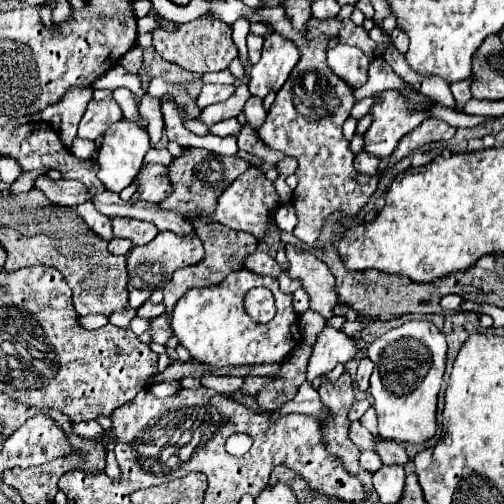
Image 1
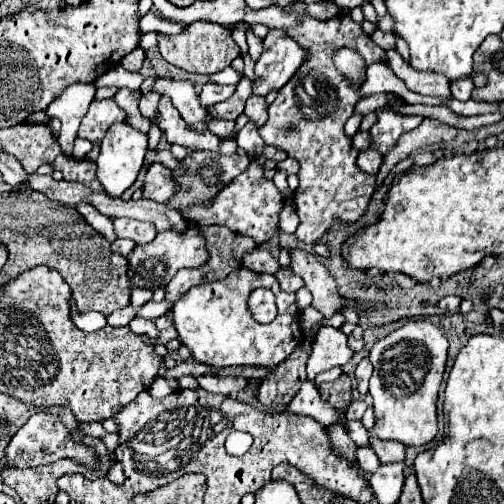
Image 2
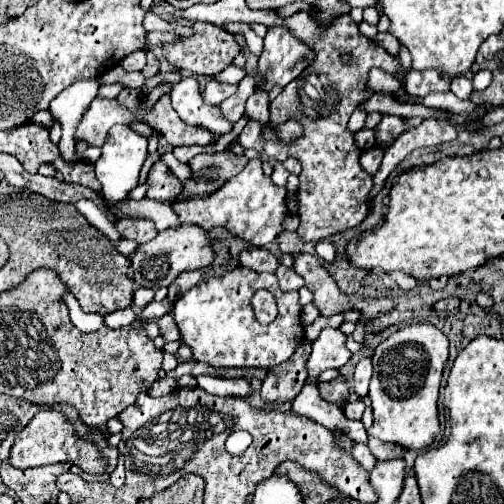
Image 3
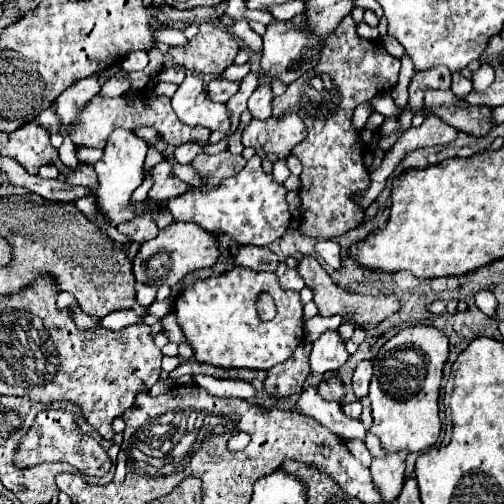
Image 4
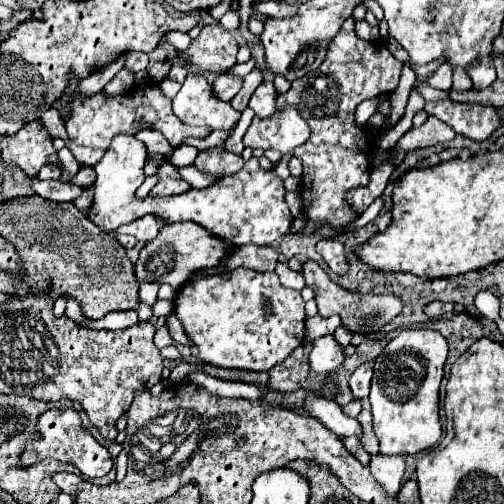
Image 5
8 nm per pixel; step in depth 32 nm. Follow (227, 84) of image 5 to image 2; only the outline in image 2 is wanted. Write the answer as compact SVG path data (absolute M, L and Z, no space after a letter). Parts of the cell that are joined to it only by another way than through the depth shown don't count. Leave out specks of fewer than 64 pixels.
M204 84L202 88L202 94L200 94L200 104L204 106L212 106L212 104L218 104L222 100L228 100L232 94L234 94L234 86L220 86L220 84Z

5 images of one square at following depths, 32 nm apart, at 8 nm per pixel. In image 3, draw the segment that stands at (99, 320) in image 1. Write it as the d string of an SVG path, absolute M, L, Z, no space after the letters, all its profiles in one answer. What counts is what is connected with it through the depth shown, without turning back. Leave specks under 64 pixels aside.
M66 292L62 302L68 306L71 320L81 332L89 333L104 326L104 316L97 313L85 313L72 293Z

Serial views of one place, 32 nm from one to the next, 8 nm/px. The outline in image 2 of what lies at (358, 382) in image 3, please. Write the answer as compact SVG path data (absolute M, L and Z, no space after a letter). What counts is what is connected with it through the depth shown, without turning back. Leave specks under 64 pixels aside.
M364 358L356 368L356 388L358 388L358 392L362 392L362 394L368 392L368 378L370 376L372 376L372 362L368 358Z

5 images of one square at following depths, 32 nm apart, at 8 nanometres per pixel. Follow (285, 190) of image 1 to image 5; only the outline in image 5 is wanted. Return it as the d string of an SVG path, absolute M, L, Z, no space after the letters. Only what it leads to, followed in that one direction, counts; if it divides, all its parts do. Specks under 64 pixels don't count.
M293 151L283 155L280 161L276 164L276 167L273 169L275 174L283 181L290 176L290 171L288 169L288 162L290 158L292 158L292 156L294 156Z

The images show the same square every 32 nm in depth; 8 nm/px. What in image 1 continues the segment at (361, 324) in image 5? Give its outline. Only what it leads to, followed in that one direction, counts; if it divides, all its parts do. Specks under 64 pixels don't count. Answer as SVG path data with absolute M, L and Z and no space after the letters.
M284 244L288 258L288 274L302 282L302 288L310 296L310 310L322 314L326 320L332 318L332 308L338 304L338 294L334 290L334 276L312 252Z

